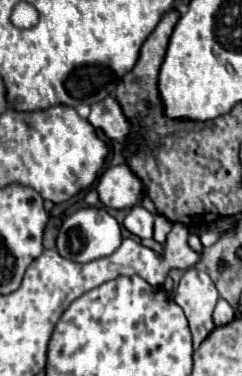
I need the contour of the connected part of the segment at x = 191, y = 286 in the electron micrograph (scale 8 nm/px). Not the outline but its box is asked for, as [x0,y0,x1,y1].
[175,269,219,347]

